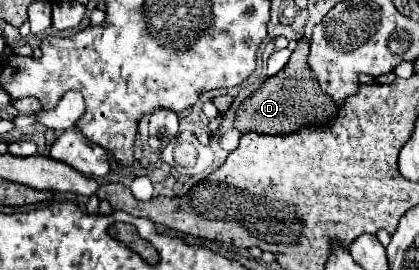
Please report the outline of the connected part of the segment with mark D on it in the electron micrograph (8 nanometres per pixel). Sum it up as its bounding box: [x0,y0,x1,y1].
[234,38,336,134]

